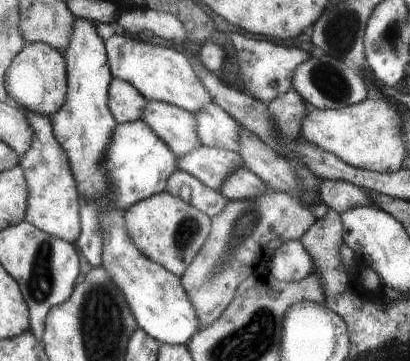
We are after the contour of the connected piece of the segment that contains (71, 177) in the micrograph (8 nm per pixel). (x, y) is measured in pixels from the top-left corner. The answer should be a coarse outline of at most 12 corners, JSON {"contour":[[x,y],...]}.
{"contour":[[21,107],[35,143],[21,167],[27,220],[77,243],[81,192],[54,117]]}

